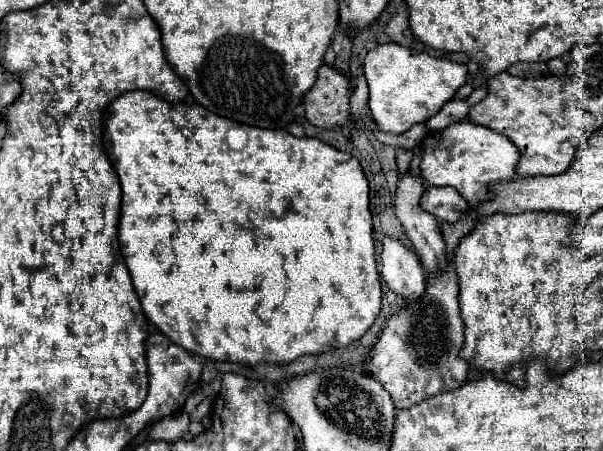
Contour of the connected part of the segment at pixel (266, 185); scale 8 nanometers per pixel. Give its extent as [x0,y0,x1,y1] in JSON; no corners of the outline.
[103,91,381,365]

